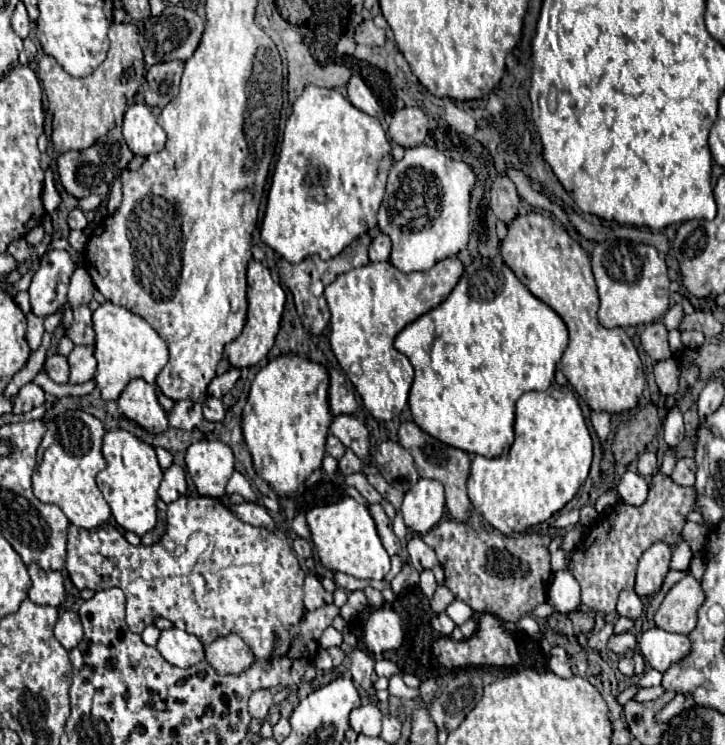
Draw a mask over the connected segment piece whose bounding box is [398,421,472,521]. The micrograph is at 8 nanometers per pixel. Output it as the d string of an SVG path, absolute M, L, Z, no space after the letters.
M406 421L406 423L400 425L398 439L400 439L402 447L408 449L408 453L414 457L414 463L416 463L416 469L418 469L420 477L436 479L444 485L444 489L446 489L446 509L452 515L452 519L466 521L472 513L472 503L470 503L468 493L466 493L466 479L468 479L468 473L470 473L470 455L466 451L450 447L450 445L446 445L446 449L444 449L444 445L440 441L436 441L434 437L424 433L414 421Z

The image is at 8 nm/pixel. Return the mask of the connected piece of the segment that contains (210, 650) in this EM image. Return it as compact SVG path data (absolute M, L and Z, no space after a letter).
M236 633L218 637L216 641L212 641L204 649L204 653L206 653L206 661L220 675L242 673L256 659L254 653L252 653L252 649L248 647L248 643L240 635L236 635Z

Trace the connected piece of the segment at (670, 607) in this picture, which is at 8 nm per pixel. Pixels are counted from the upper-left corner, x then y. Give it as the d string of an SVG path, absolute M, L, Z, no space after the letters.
M688 573L668 591L660 609L654 615L654 623L660 629L688 635L696 627L698 609L702 603L704 591L700 583Z

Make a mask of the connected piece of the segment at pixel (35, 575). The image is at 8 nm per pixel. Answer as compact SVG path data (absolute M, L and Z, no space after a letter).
M30 563L28 573L32 579L32 587L28 591L30 601L54 607L64 601L64 579L60 571L44 571L36 563Z

